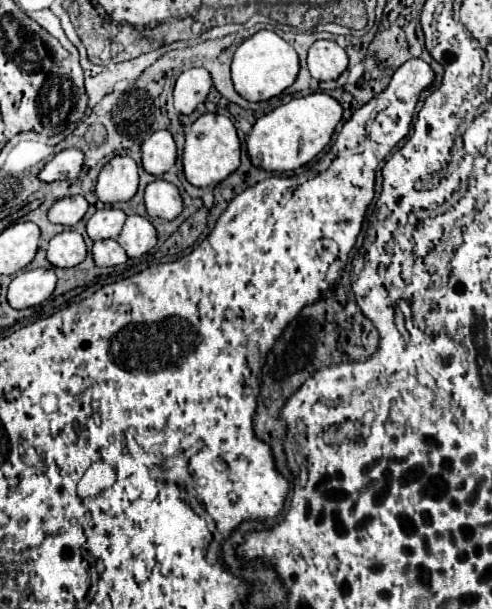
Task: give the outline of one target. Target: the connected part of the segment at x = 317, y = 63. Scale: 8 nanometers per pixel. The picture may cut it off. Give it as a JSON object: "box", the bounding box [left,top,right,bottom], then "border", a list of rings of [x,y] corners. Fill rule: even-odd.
{"box":[307,41,349,81],"border":[[[315,41],[309,49],[307,65],[315,79],[331,81],[347,69],[349,57],[335,41]]]}

